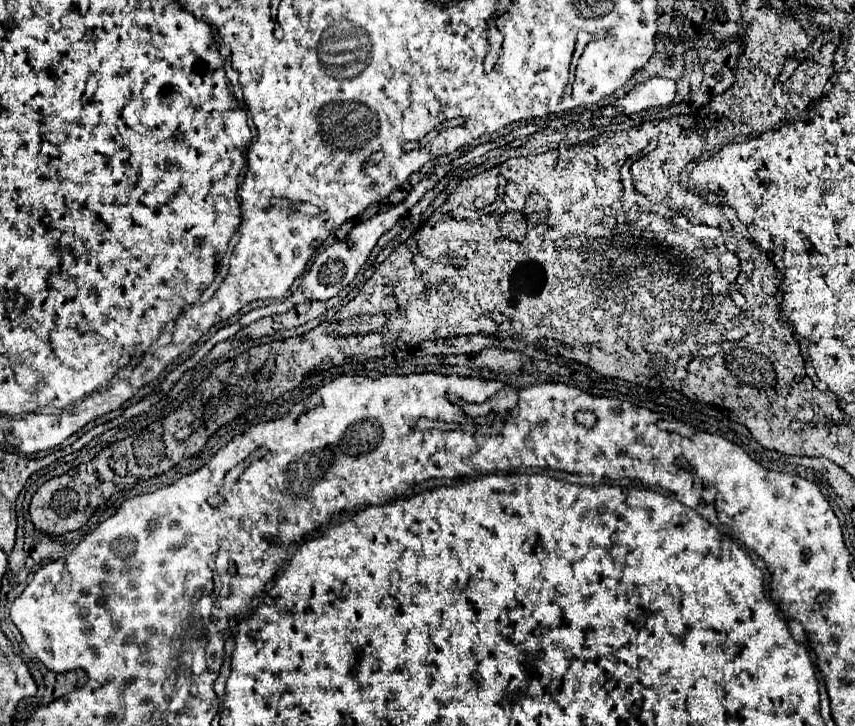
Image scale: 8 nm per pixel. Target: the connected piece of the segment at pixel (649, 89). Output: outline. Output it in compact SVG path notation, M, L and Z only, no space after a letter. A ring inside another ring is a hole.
M649 78L637 86L623 98L617 98L611 105L601 107L601 116L617 116L619 114L635 114L655 106L667 106L675 98L675 80L669 78Z

